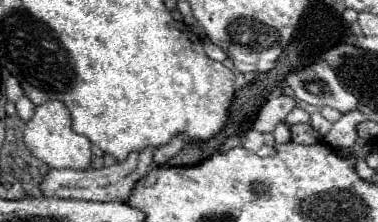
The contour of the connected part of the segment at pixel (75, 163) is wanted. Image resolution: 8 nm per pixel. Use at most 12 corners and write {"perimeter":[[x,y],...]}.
{"perimeter":[[61,101],[35,109],[27,149],[53,169],[91,165],[91,141]]}

